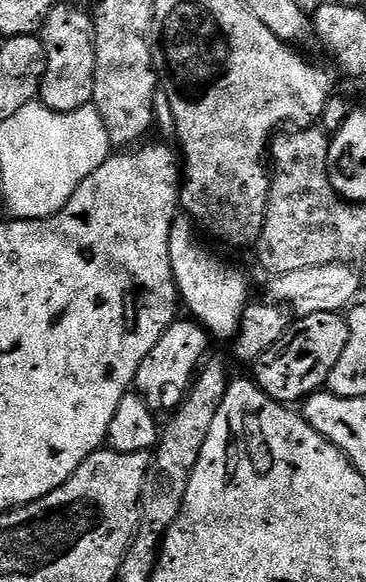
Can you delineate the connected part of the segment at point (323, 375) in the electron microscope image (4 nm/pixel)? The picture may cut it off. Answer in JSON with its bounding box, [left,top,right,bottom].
[253,312,349,403]

